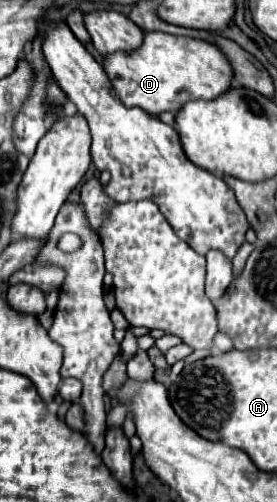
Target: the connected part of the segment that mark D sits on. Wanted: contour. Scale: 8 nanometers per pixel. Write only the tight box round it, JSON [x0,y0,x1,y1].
[105,32,233,114]

